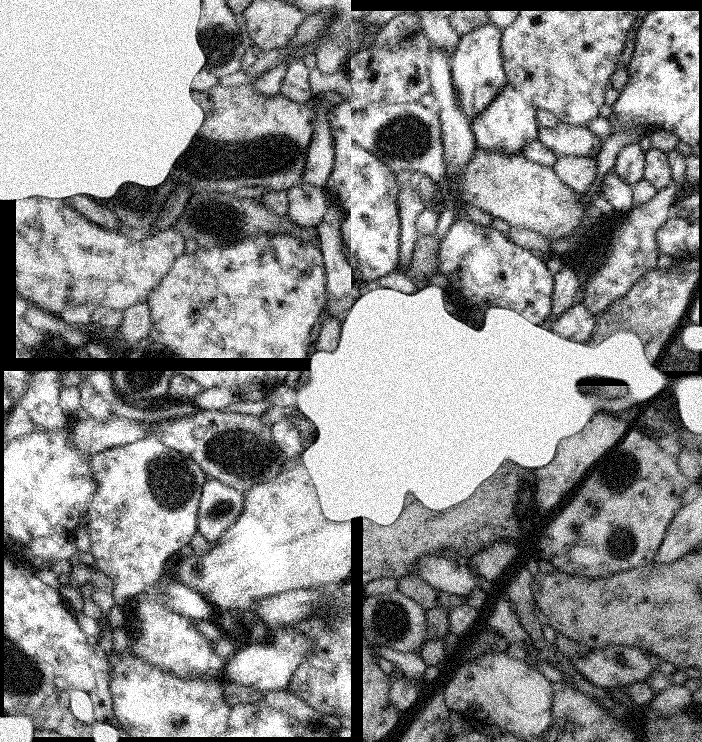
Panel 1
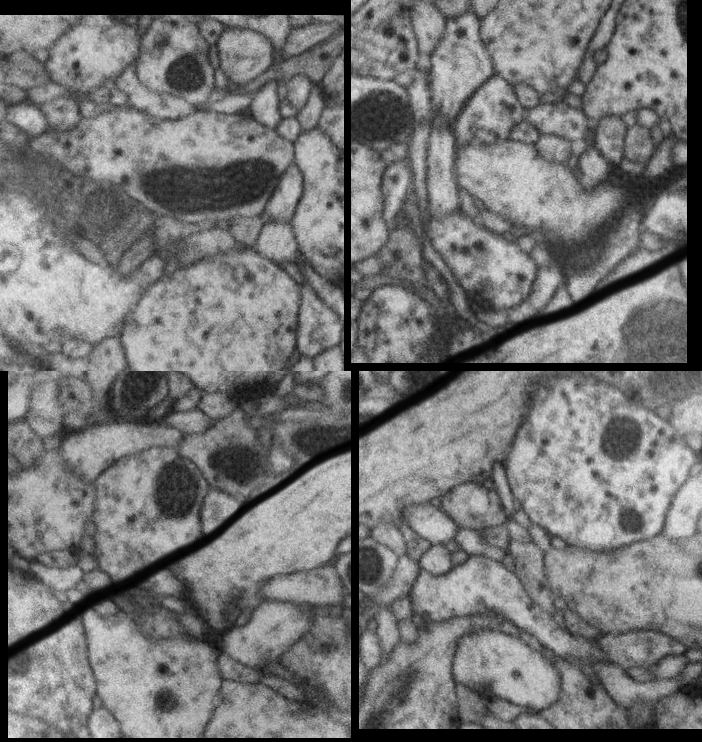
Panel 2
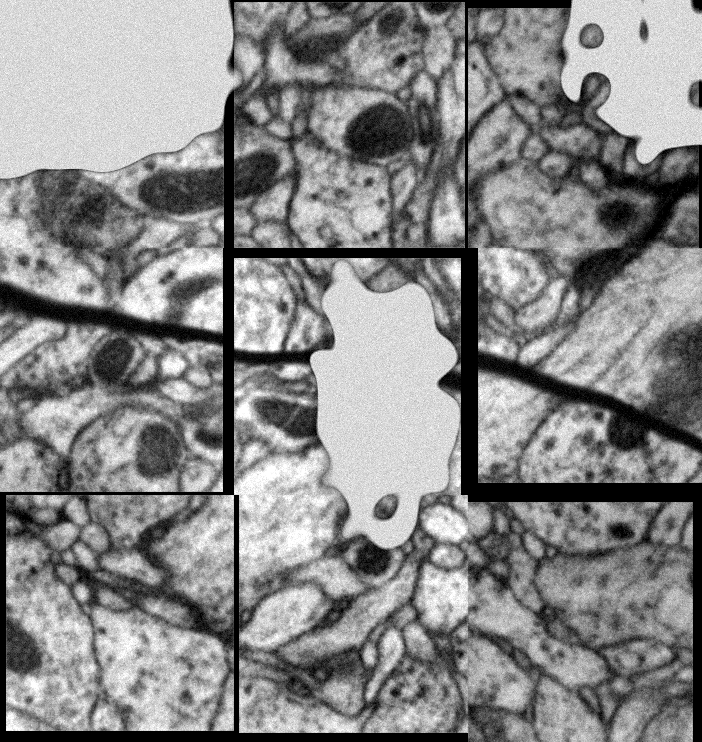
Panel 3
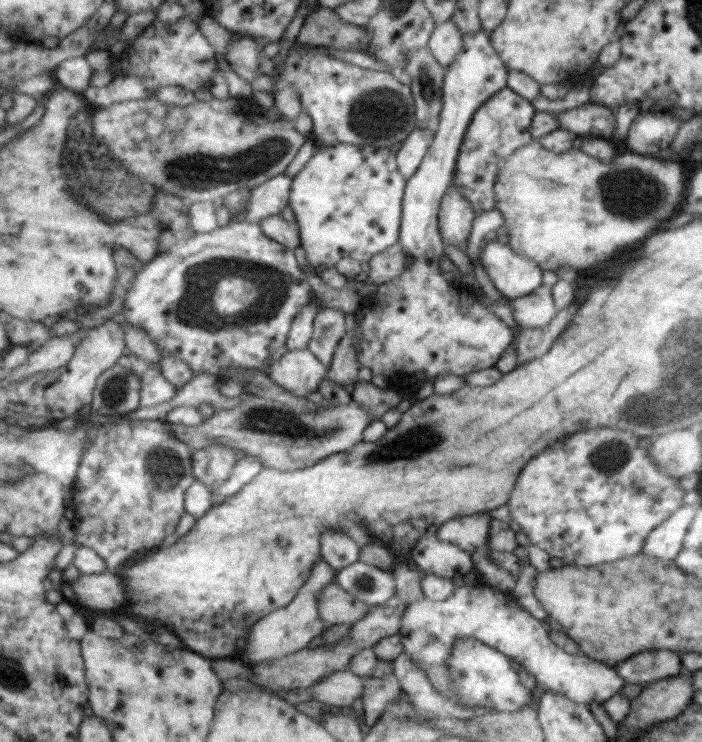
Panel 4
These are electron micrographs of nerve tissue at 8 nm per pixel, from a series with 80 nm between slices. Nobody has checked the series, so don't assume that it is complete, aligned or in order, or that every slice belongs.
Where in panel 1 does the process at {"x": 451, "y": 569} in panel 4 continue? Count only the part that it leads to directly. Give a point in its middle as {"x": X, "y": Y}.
{"x": 444, "y": 574}

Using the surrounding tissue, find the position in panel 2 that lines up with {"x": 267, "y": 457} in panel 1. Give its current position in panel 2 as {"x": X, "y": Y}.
{"x": 268, "y": 463}

